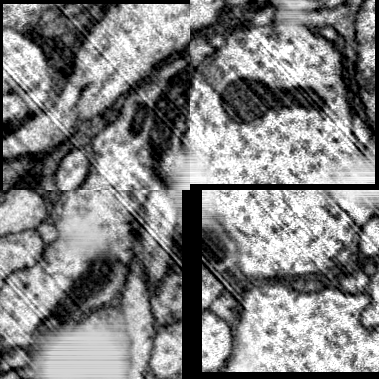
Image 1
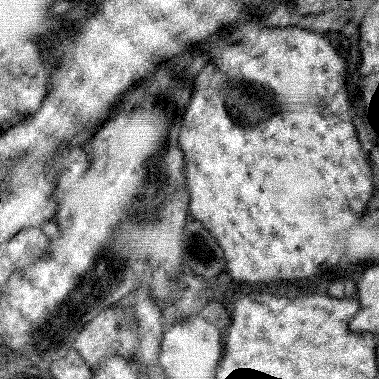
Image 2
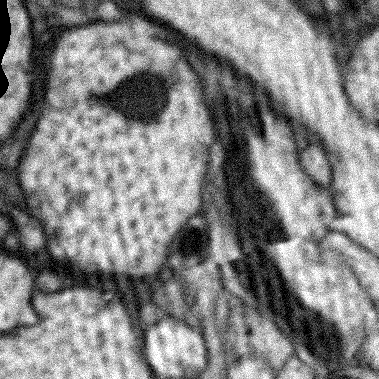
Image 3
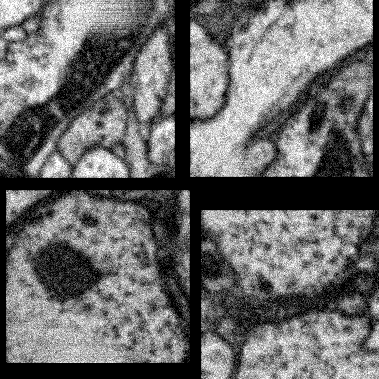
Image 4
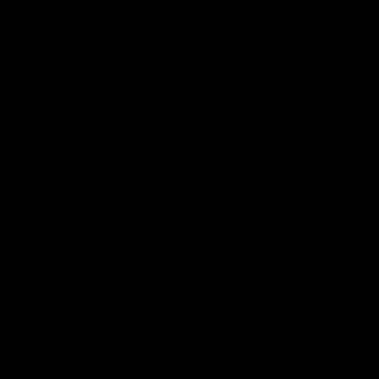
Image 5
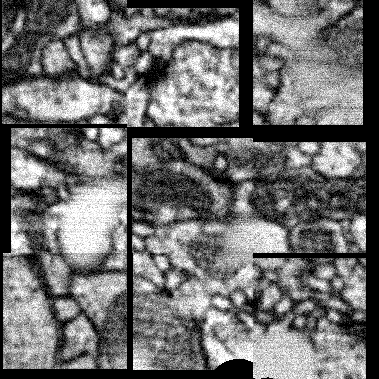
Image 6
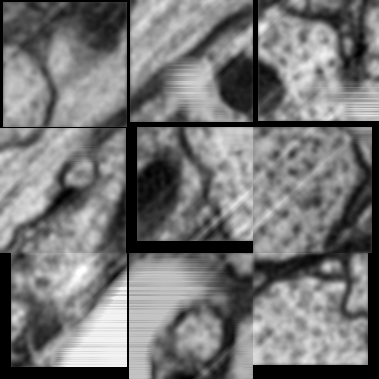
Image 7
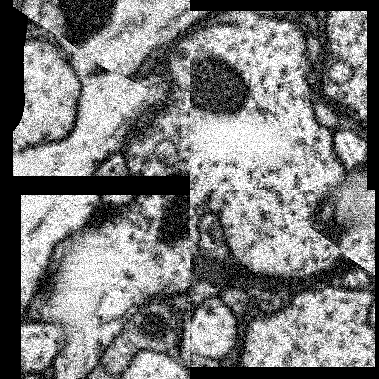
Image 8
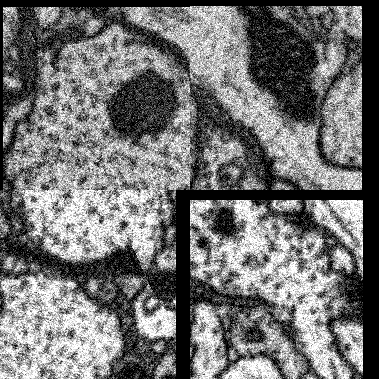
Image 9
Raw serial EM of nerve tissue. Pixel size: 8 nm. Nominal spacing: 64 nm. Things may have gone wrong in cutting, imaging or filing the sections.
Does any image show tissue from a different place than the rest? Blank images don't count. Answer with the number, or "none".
6

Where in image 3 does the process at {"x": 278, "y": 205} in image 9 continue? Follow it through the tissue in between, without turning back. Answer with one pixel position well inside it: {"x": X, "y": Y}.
{"x": 318, "y": 171}

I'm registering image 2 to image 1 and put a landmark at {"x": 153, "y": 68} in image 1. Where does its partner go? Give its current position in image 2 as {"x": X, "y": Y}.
{"x": 151, "y": 64}

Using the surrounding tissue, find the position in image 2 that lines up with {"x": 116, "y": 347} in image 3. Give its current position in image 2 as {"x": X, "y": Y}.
{"x": 250, "y": 343}

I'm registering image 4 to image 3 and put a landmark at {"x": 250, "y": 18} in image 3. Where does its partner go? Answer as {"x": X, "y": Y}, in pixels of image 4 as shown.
{"x": 323, "y": 9}

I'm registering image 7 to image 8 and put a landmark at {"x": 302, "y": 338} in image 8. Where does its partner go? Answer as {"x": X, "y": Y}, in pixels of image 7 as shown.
{"x": 278, "y": 325}

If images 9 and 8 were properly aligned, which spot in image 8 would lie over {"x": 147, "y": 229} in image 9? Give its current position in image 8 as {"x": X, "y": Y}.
{"x": 235, "y": 215}

